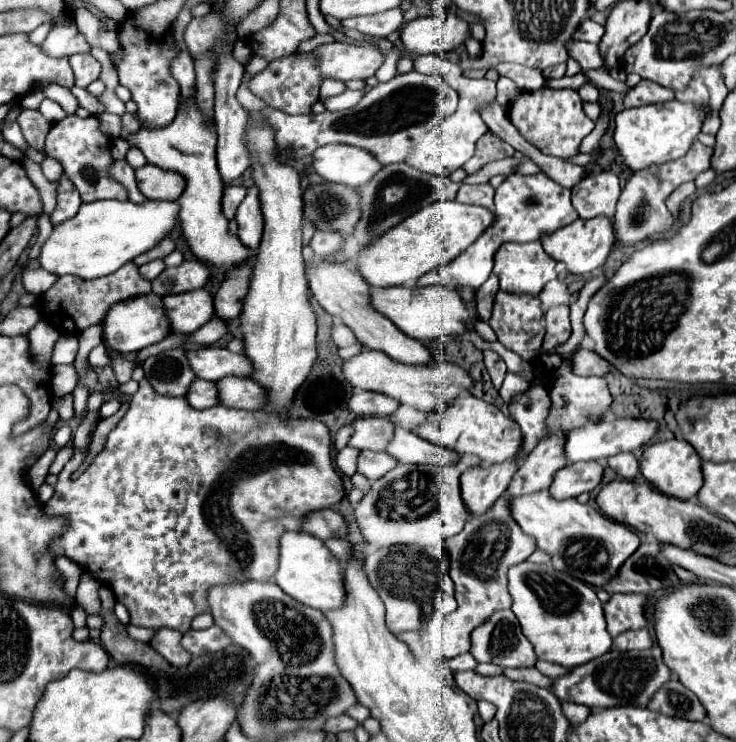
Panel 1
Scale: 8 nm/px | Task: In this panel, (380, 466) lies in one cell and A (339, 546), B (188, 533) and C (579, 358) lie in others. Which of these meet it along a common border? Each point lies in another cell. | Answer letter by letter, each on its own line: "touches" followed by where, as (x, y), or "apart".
A: apart
B: apart
C: apart

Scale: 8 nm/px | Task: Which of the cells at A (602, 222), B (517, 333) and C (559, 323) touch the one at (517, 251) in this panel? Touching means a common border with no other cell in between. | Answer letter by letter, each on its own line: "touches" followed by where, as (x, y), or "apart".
A: touches (546, 251)
B: touches (518, 293)
C: apart

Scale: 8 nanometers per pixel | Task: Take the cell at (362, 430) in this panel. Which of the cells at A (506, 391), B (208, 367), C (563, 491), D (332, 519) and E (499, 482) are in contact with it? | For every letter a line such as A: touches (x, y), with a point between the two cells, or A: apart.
A: apart
B: apart
C: apart
D: apart
E: apart

